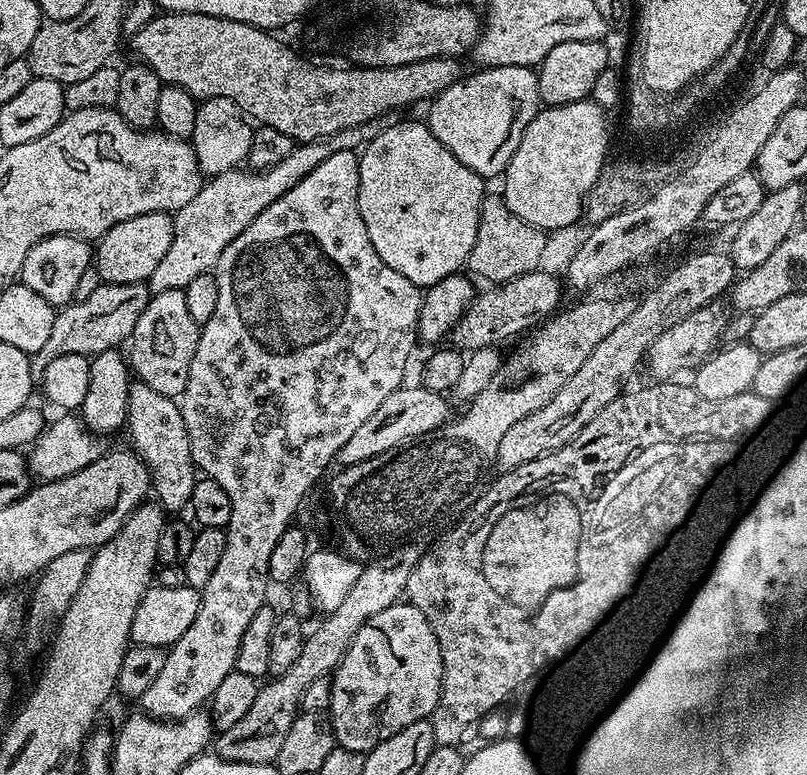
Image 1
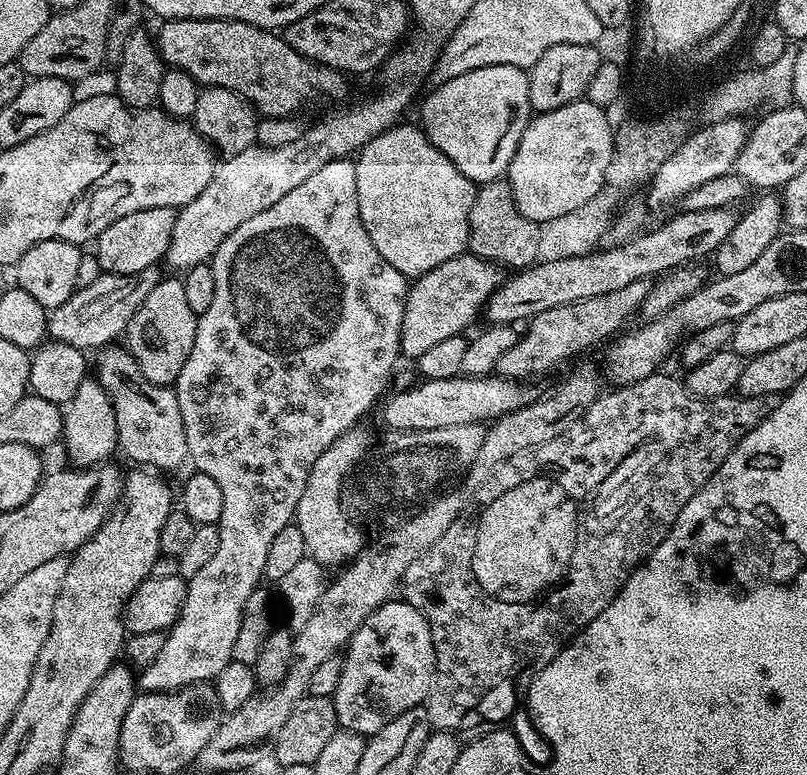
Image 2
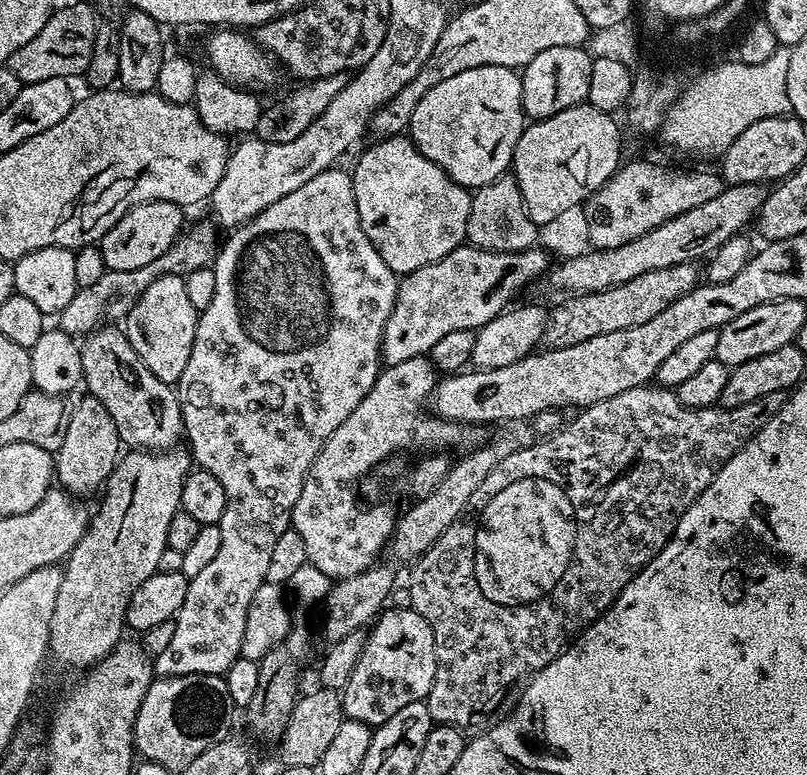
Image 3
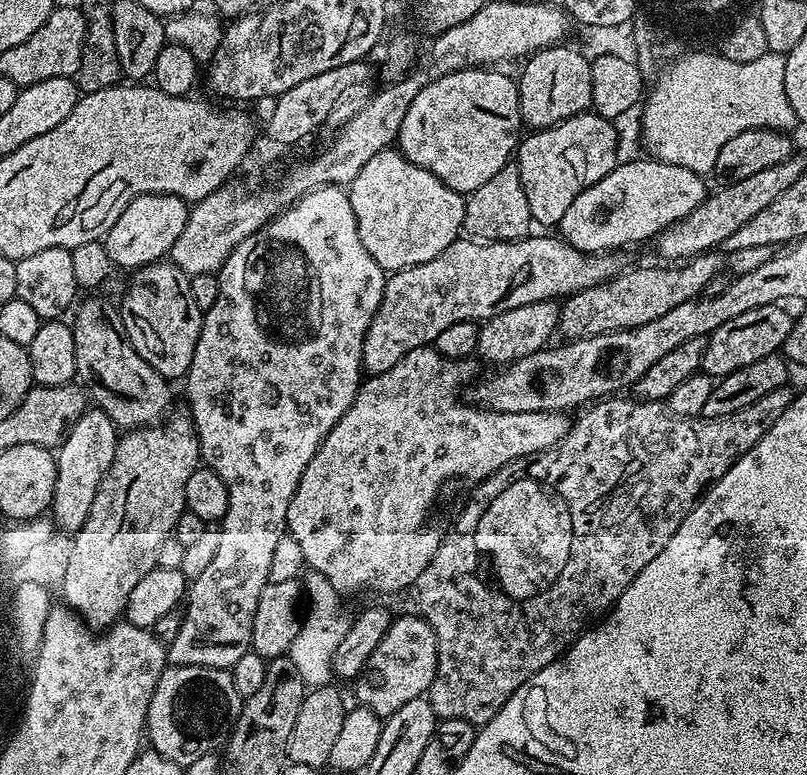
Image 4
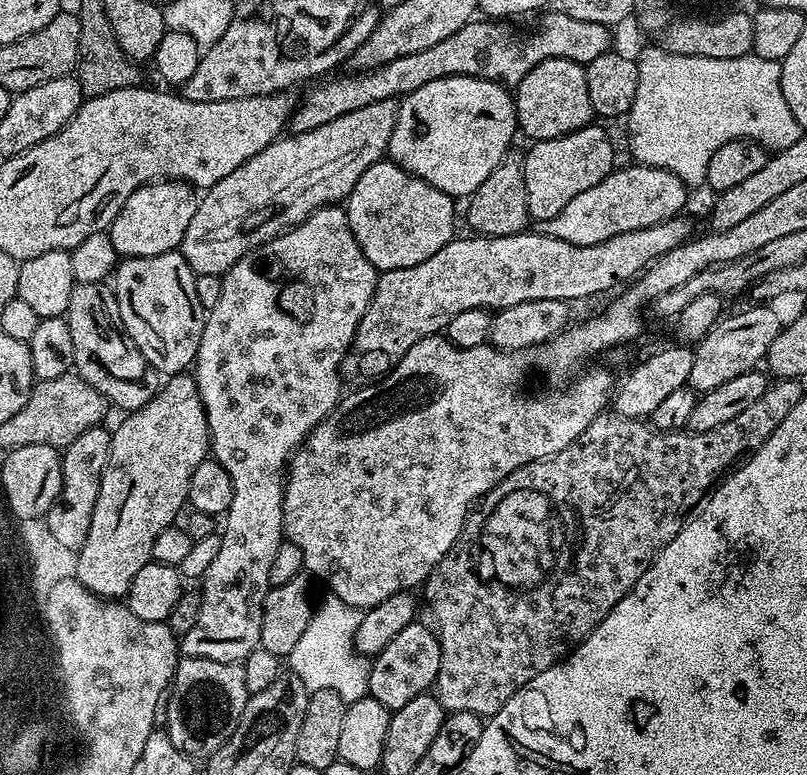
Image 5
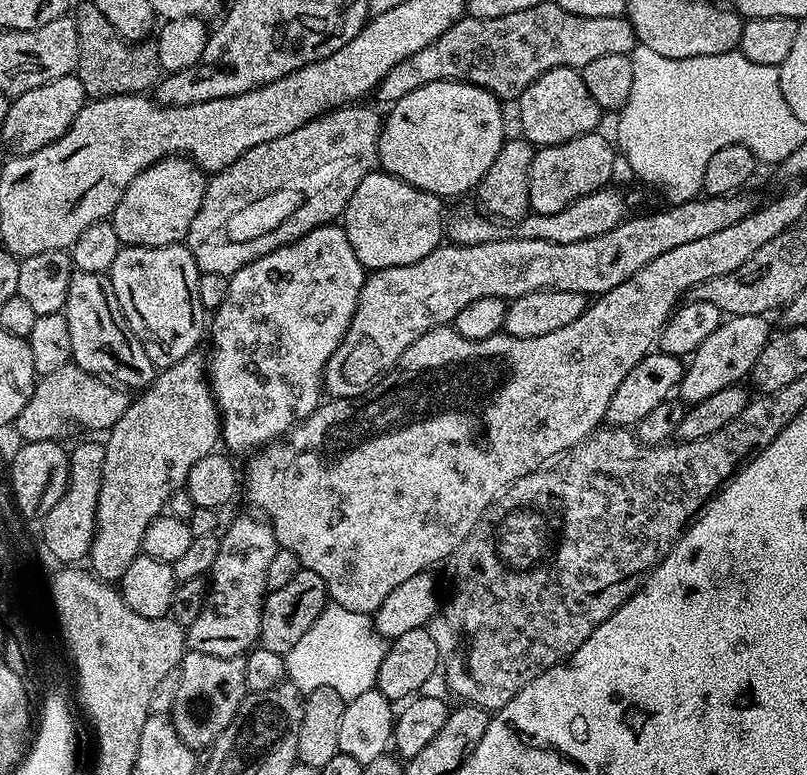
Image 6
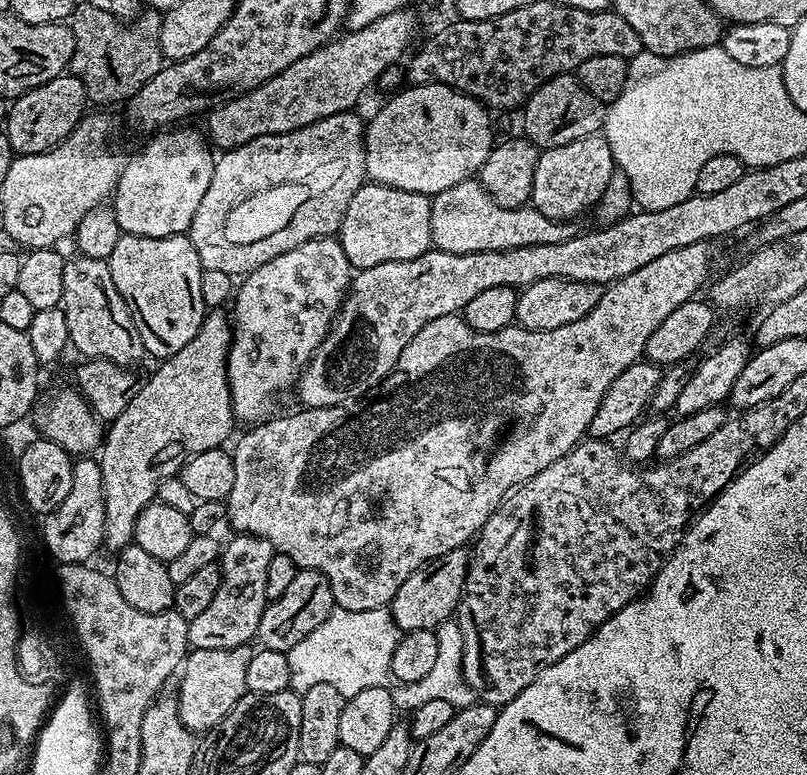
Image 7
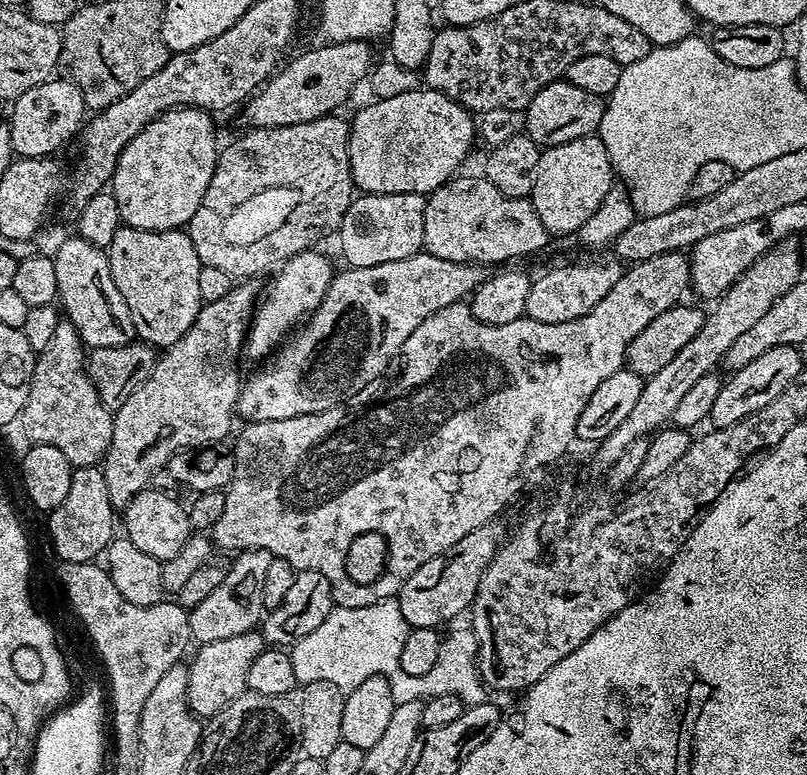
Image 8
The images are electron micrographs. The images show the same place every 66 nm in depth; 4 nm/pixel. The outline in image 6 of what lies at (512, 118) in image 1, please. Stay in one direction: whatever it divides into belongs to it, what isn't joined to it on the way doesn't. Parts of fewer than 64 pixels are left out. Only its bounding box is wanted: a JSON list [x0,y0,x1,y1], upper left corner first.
[376,80,506,198]

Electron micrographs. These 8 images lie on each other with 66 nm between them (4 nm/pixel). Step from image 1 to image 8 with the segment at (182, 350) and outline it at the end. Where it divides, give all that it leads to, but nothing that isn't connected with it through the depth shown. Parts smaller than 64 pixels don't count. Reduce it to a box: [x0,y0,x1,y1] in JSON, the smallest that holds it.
[106,226,202,350]

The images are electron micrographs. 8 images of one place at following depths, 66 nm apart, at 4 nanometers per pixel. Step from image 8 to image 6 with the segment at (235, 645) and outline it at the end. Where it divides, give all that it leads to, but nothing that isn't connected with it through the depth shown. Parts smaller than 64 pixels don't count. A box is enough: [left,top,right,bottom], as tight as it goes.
[170,650,245,750]

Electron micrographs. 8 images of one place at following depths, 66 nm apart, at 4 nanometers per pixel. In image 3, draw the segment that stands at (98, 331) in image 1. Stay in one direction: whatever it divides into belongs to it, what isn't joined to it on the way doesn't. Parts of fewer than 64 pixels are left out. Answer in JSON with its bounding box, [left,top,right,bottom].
[58,223,218,338]

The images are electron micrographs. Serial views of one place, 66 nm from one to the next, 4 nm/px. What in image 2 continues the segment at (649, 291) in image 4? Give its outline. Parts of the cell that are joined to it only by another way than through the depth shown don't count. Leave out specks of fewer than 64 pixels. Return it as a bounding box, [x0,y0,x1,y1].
[496,280,649,382]

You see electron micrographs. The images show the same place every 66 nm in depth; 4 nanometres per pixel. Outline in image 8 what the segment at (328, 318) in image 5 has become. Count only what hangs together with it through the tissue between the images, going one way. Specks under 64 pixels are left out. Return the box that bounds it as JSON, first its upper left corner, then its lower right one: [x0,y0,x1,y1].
[188,250,334,644]

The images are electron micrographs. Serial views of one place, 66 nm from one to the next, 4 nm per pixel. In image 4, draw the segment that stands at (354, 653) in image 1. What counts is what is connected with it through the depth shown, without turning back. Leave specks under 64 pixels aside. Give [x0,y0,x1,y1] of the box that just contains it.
[356,615,436,718]

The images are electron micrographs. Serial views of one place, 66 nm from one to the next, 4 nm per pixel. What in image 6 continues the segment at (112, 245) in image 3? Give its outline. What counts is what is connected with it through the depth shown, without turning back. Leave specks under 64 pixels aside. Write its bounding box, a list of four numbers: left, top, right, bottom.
[111,157,206,246]

